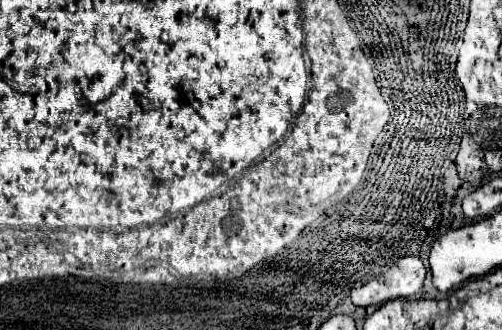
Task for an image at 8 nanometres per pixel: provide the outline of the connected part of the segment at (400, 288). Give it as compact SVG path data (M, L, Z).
M416 255L398 259L388 271L352 289L350 299L358 307L376 307L390 299L410 299L420 293L426 267Z

